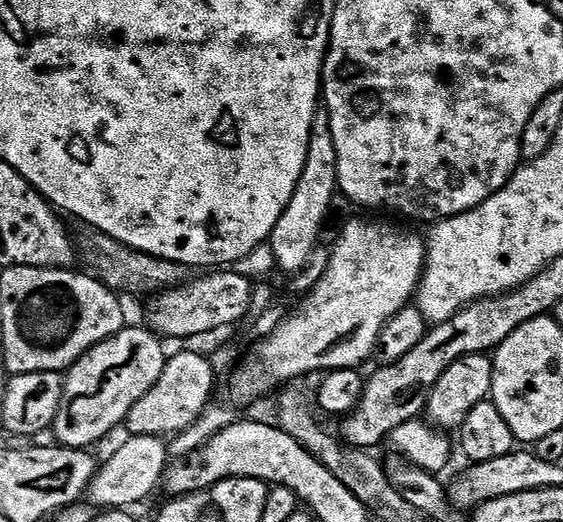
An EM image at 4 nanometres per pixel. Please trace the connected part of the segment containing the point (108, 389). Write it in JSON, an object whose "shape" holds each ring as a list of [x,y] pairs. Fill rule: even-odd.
{"shape":[[[142,359],[126,369],[113,366],[109,375],[102,379],[96,394],[73,398],[66,415],[62,409],[55,412],[57,415],[54,430],[57,440],[65,447],[91,448],[91,443],[106,438],[119,423],[121,426],[127,420],[130,409],[134,409],[134,405],[138,405],[138,401],[142,401],[146,393],[150,393],[150,389],[146,389],[146,392],[142,389]]]}

